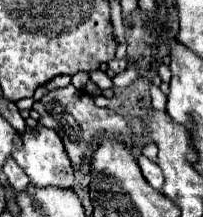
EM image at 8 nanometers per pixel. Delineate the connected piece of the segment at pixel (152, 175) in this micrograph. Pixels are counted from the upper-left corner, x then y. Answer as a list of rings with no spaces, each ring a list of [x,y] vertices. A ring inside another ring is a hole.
[[[140,156],[140,158],[138,158],[138,164],[140,164],[140,168],[142,168],[142,174],[144,174],[146,182],[148,182],[152,188],[160,190],[162,184],[164,184],[164,176],[162,176],[162,170],[158,168],[158,164],[152,162],[152,160],[148,160],[146,156]]]

